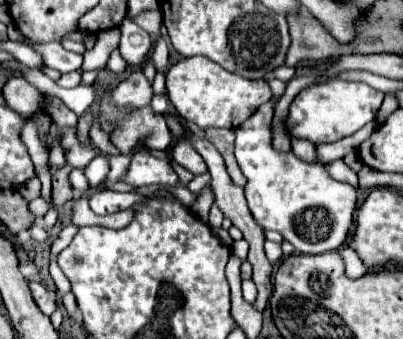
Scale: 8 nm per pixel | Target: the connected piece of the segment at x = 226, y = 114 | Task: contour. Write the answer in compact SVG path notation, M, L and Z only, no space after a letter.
M188 57L172 65L166 73L166 89L178 115L186 121L196 123L200 129L236 129L254 113L256 107L270 101L272 97L272 91L266 81L248 81L202 57Z

